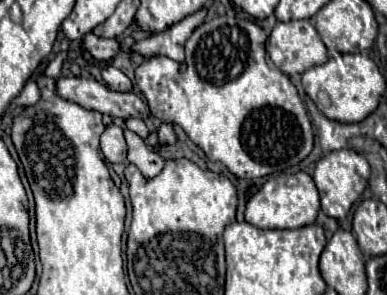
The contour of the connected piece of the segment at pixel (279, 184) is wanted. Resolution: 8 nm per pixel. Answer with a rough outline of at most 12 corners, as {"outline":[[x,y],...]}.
{"outline":[[305,171],[271,175],[247,201],[259,229],[315,223],[319,191]]}

